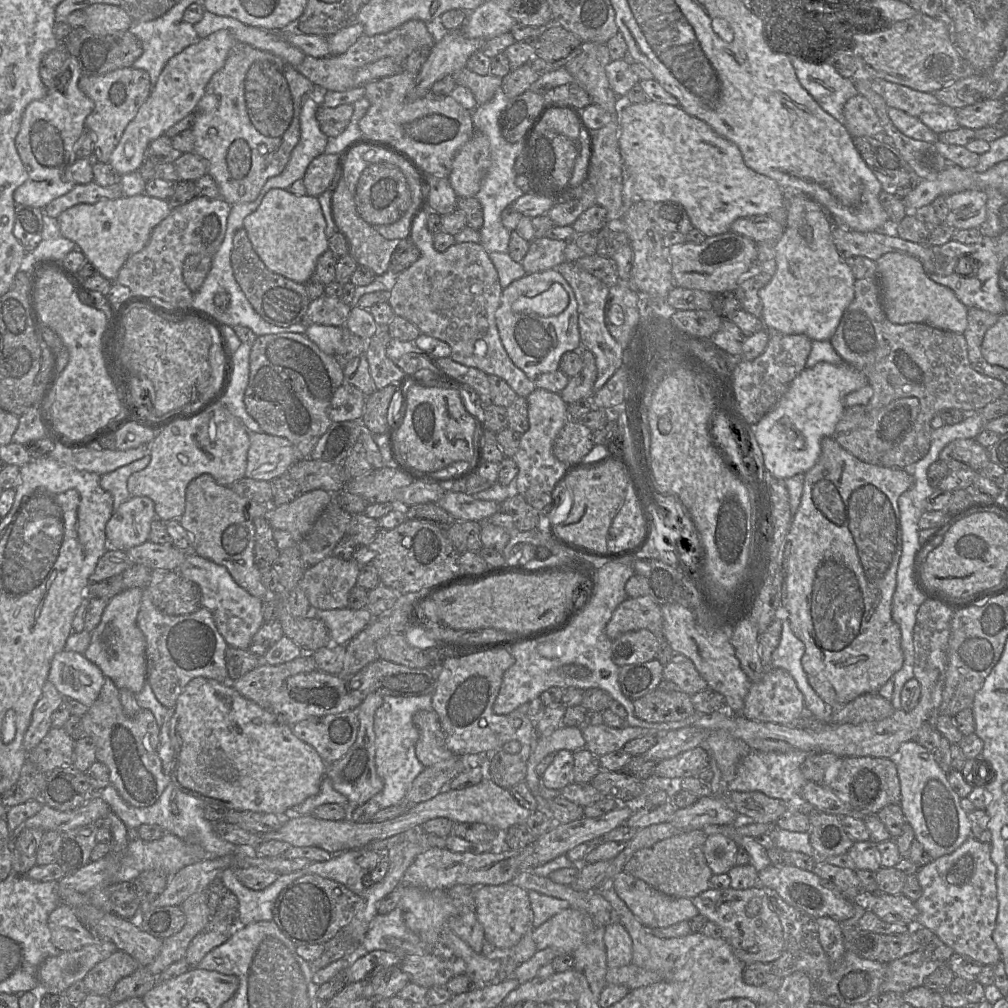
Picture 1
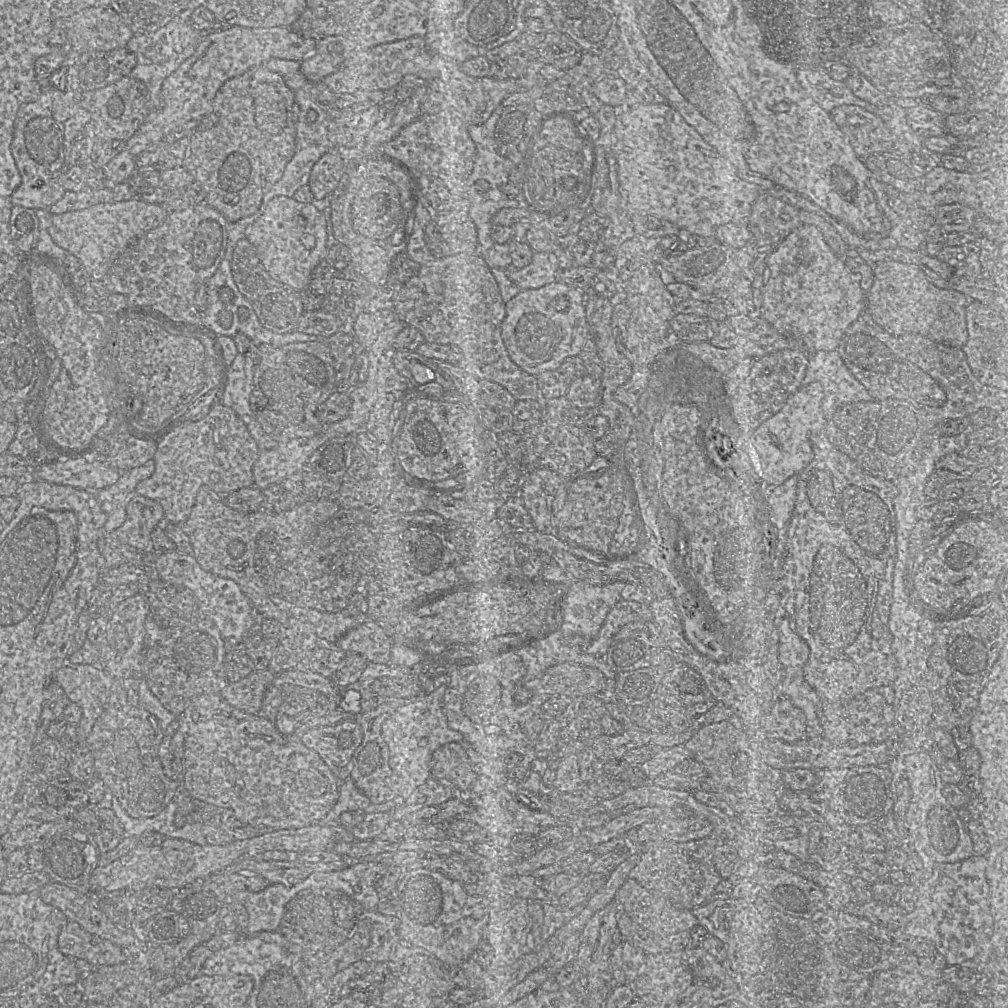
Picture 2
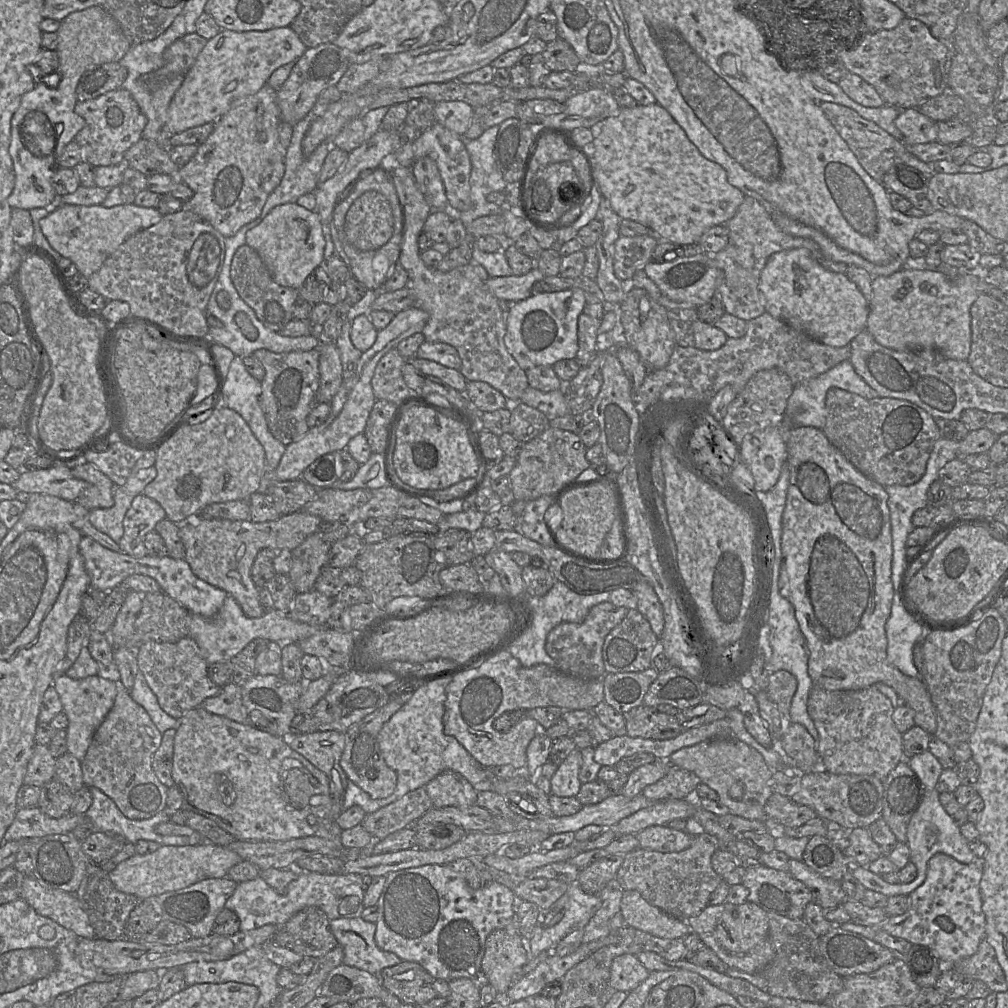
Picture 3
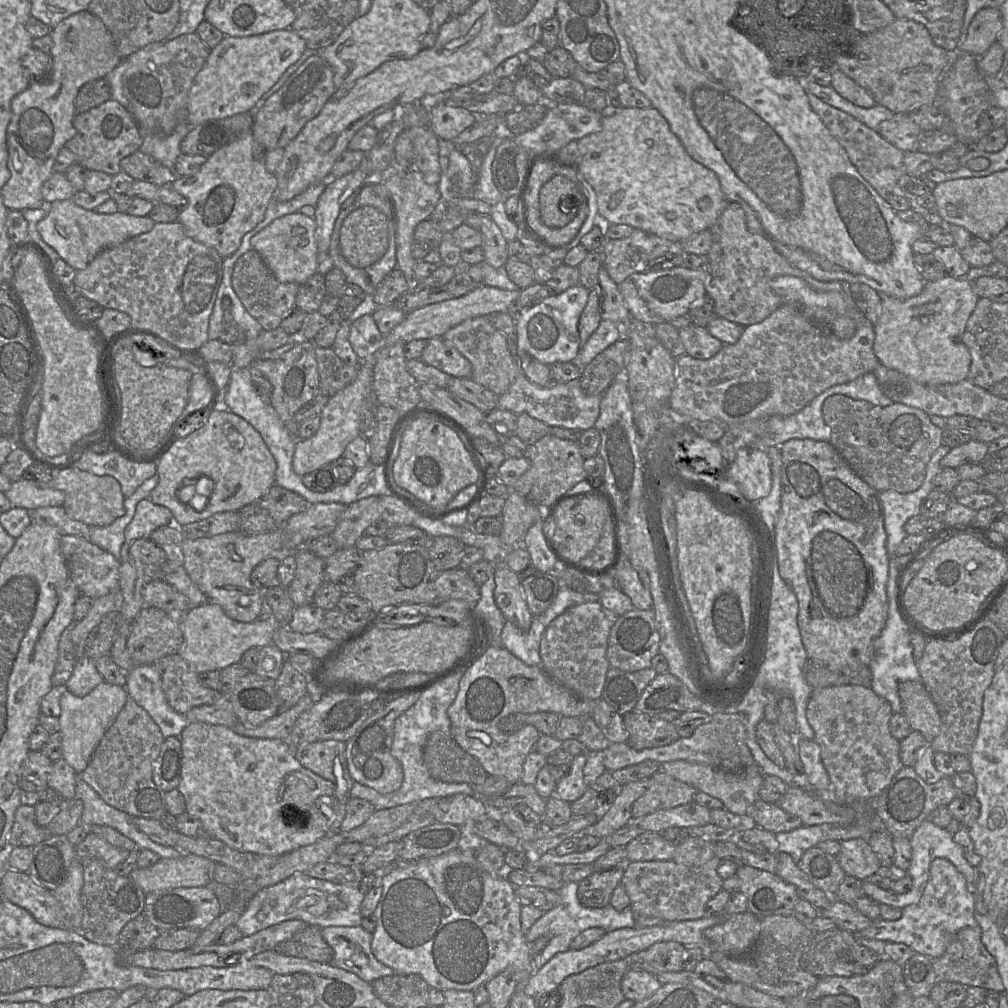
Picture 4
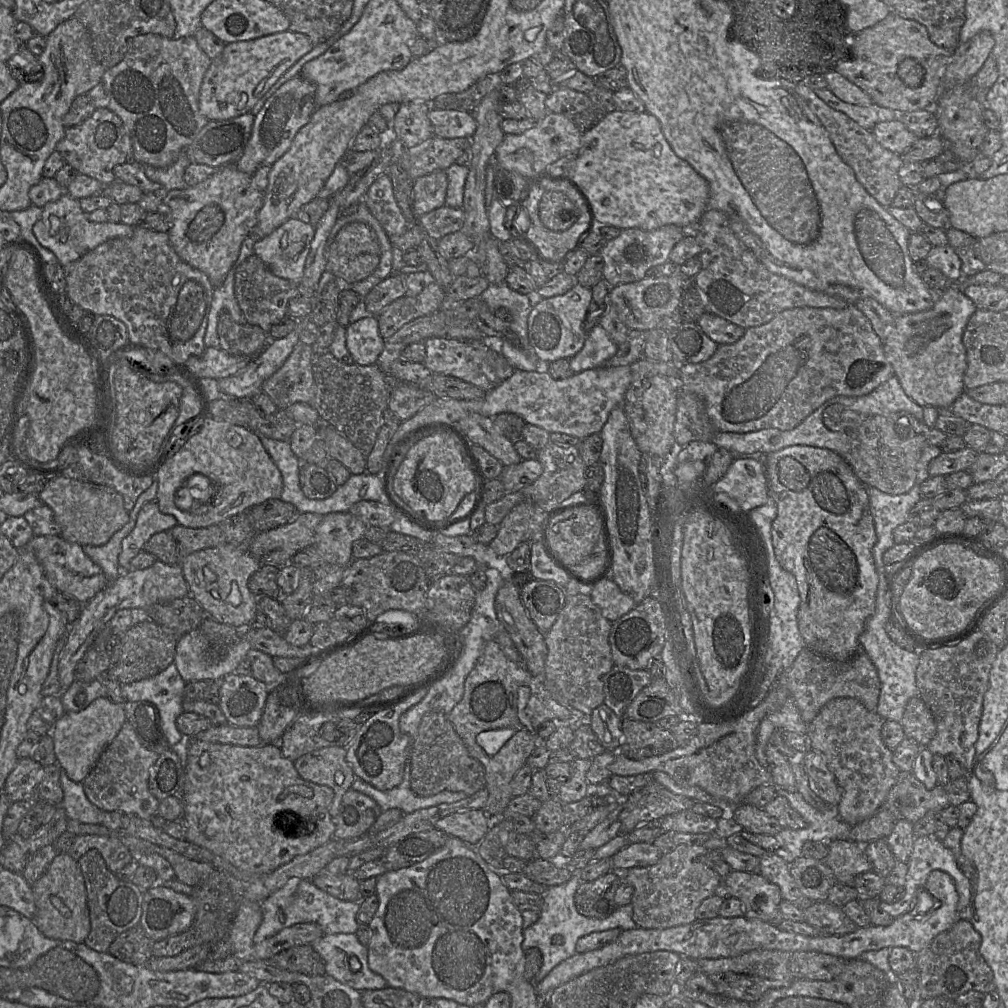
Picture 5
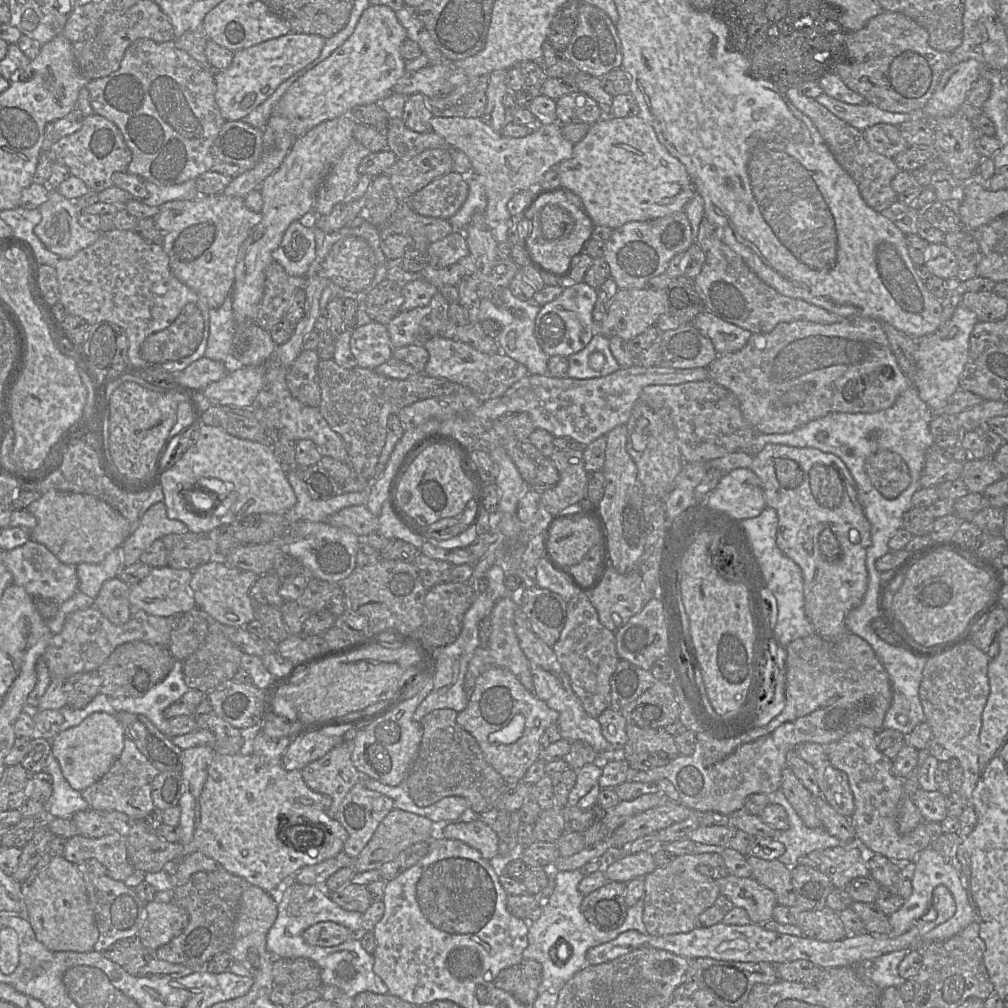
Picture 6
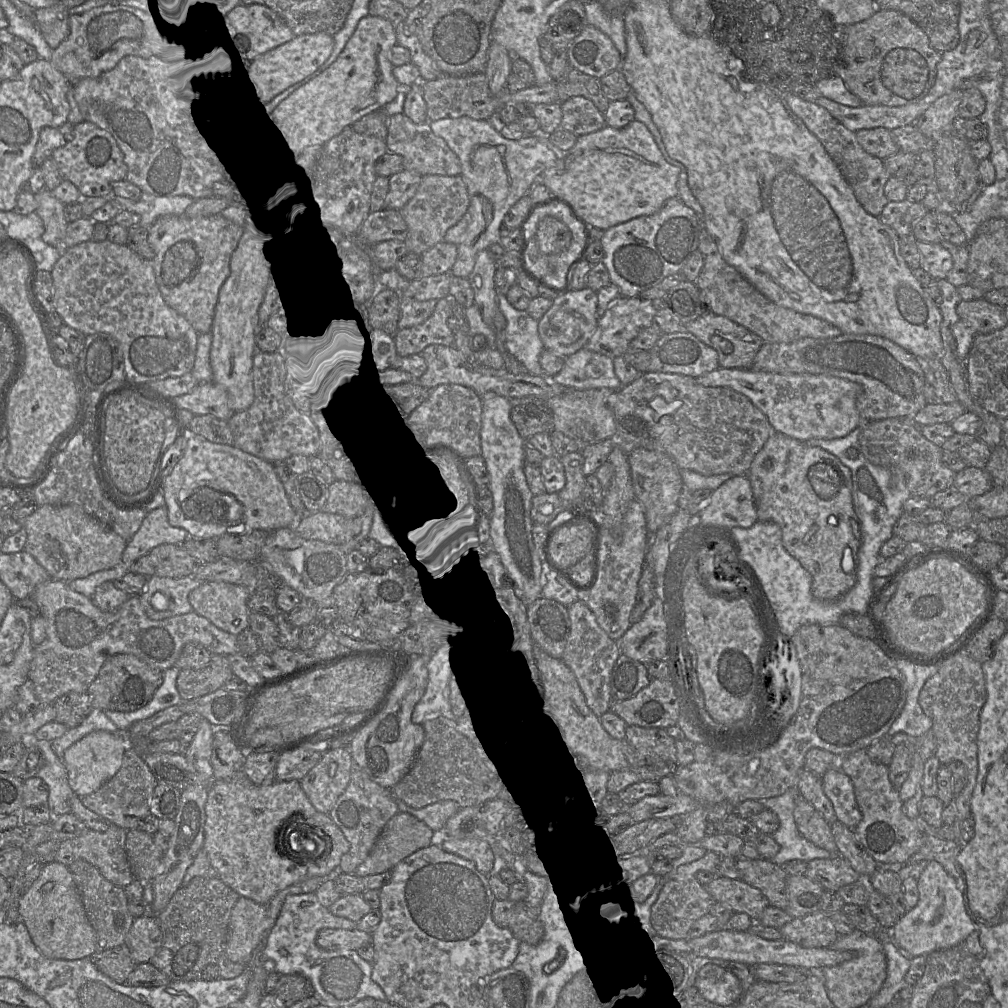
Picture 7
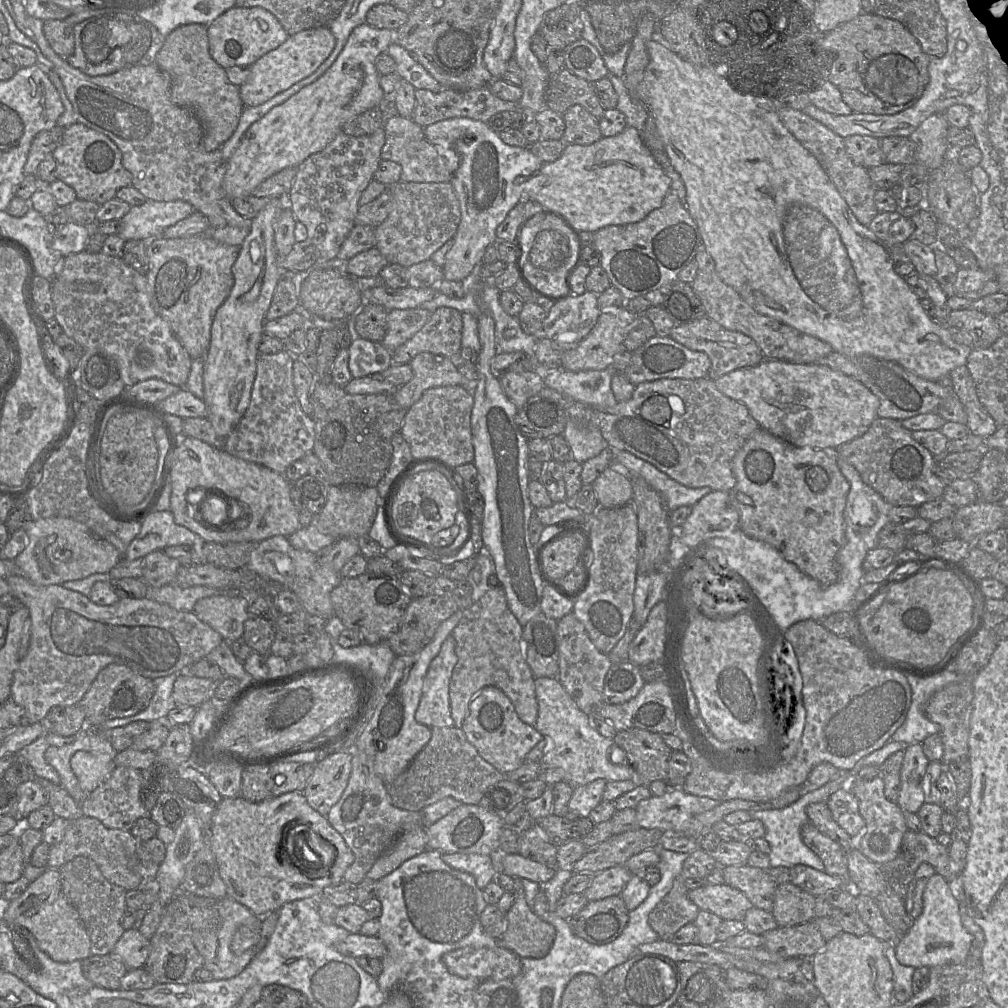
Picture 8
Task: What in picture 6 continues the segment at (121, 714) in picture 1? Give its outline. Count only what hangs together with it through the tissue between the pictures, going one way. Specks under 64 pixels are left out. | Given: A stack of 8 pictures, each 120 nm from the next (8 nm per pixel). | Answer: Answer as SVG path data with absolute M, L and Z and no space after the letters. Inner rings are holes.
M125 737L124 749L110 770L97 782L81 792L90 808L98 812L118 811L142 821L155 808L151 795L154 778L160 772L139 751L136 744Z

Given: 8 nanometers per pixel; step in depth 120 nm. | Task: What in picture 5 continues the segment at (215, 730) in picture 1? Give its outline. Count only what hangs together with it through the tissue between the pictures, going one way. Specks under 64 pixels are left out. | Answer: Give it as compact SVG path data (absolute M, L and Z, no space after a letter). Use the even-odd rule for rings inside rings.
M192 738L188 740L182 797L183 817L187 823L186 840L210 850L251 877L268 874L295 857L307 854L332 840L336 824L329 813L329 807L333 800L334 791L330 787L303 780L294 762L283 756L278 743L245 747ZM293 785L305 785L311 788L312 797L305 798L297 793L288 792L288 787ZM297 818L303 818L305 826L297 828L295 834L292 834L292 831L290 834L284 832L283 828Z

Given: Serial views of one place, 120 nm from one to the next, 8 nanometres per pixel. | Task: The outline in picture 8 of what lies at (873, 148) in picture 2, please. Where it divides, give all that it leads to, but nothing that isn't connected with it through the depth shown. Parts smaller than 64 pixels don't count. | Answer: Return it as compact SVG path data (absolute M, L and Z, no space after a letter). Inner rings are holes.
M776 108L776 113L784 127L817 159L858 222L868 226L879 213L874 202L877 190L870 179L868 169L854 163L848 155L844 138L800 110Z

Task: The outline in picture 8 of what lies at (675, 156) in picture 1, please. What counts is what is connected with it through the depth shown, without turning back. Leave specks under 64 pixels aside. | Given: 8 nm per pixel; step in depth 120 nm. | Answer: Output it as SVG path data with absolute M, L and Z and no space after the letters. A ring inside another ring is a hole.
M626 127L621 133L611 136L602 137L598 141L590 145L566 145L561 156L550 163L545 163L541 169L529 178L526 182L521 184L521 203L526 203L527 200L534 200L543 206L543 214L549 214L562 219L569 227L572 227L577 232L596 232L606 226L629 224L642 220L652 210L660 207L662 202L671 187L671 178L662 169L661 165L656 161L649 148L644 144L640 132L634 127Z

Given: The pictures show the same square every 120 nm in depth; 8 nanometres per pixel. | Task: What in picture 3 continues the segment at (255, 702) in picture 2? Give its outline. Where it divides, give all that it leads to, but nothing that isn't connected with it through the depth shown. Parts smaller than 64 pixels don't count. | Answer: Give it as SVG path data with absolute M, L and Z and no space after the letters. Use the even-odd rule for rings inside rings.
M230 683L224 686L218 695L207 698L200 706L212 714L238 723L247 723L247 713L242 702L241 684Z

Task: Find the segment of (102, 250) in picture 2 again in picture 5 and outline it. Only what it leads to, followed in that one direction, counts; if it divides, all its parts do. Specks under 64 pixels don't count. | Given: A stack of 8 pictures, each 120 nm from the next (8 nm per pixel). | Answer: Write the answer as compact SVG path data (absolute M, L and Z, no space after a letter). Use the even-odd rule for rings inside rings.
M68 193L57 200L48 202L43 208L41 217L34 223L32 231L39 243L50 250L61 266L79 259L98 245L114 238L130 237L134 233L134 226L122 222L93 222L87 218L79 200Z

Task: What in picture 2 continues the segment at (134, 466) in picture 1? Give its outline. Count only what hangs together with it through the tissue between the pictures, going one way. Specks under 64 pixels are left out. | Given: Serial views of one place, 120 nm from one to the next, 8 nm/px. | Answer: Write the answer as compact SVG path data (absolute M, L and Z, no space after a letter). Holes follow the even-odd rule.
M151 459L142 466L123 472L113 485L94 491L102 510L107 515L104 525L106 534L112 534L124 523L126 507L137 494L137 484L149 478L154 473L154 470L155 463Z

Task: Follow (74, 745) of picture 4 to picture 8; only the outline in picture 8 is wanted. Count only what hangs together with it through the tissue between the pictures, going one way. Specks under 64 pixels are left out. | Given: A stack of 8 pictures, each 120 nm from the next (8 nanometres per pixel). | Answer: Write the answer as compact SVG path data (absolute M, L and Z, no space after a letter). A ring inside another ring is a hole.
M88 751L74 753L70 765L86 793L91 793L98 788L116 768L114 759L109 754Z

